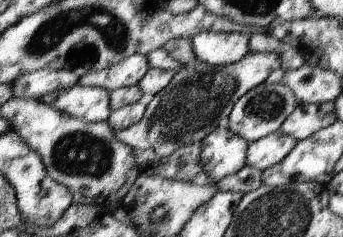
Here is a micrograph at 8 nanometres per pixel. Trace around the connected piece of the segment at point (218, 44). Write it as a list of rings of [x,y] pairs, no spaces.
[[[200,32],[191,39],[193,61],[210,64],[212,68],[234,64],[250,52],[250,35],[246,32]]]

